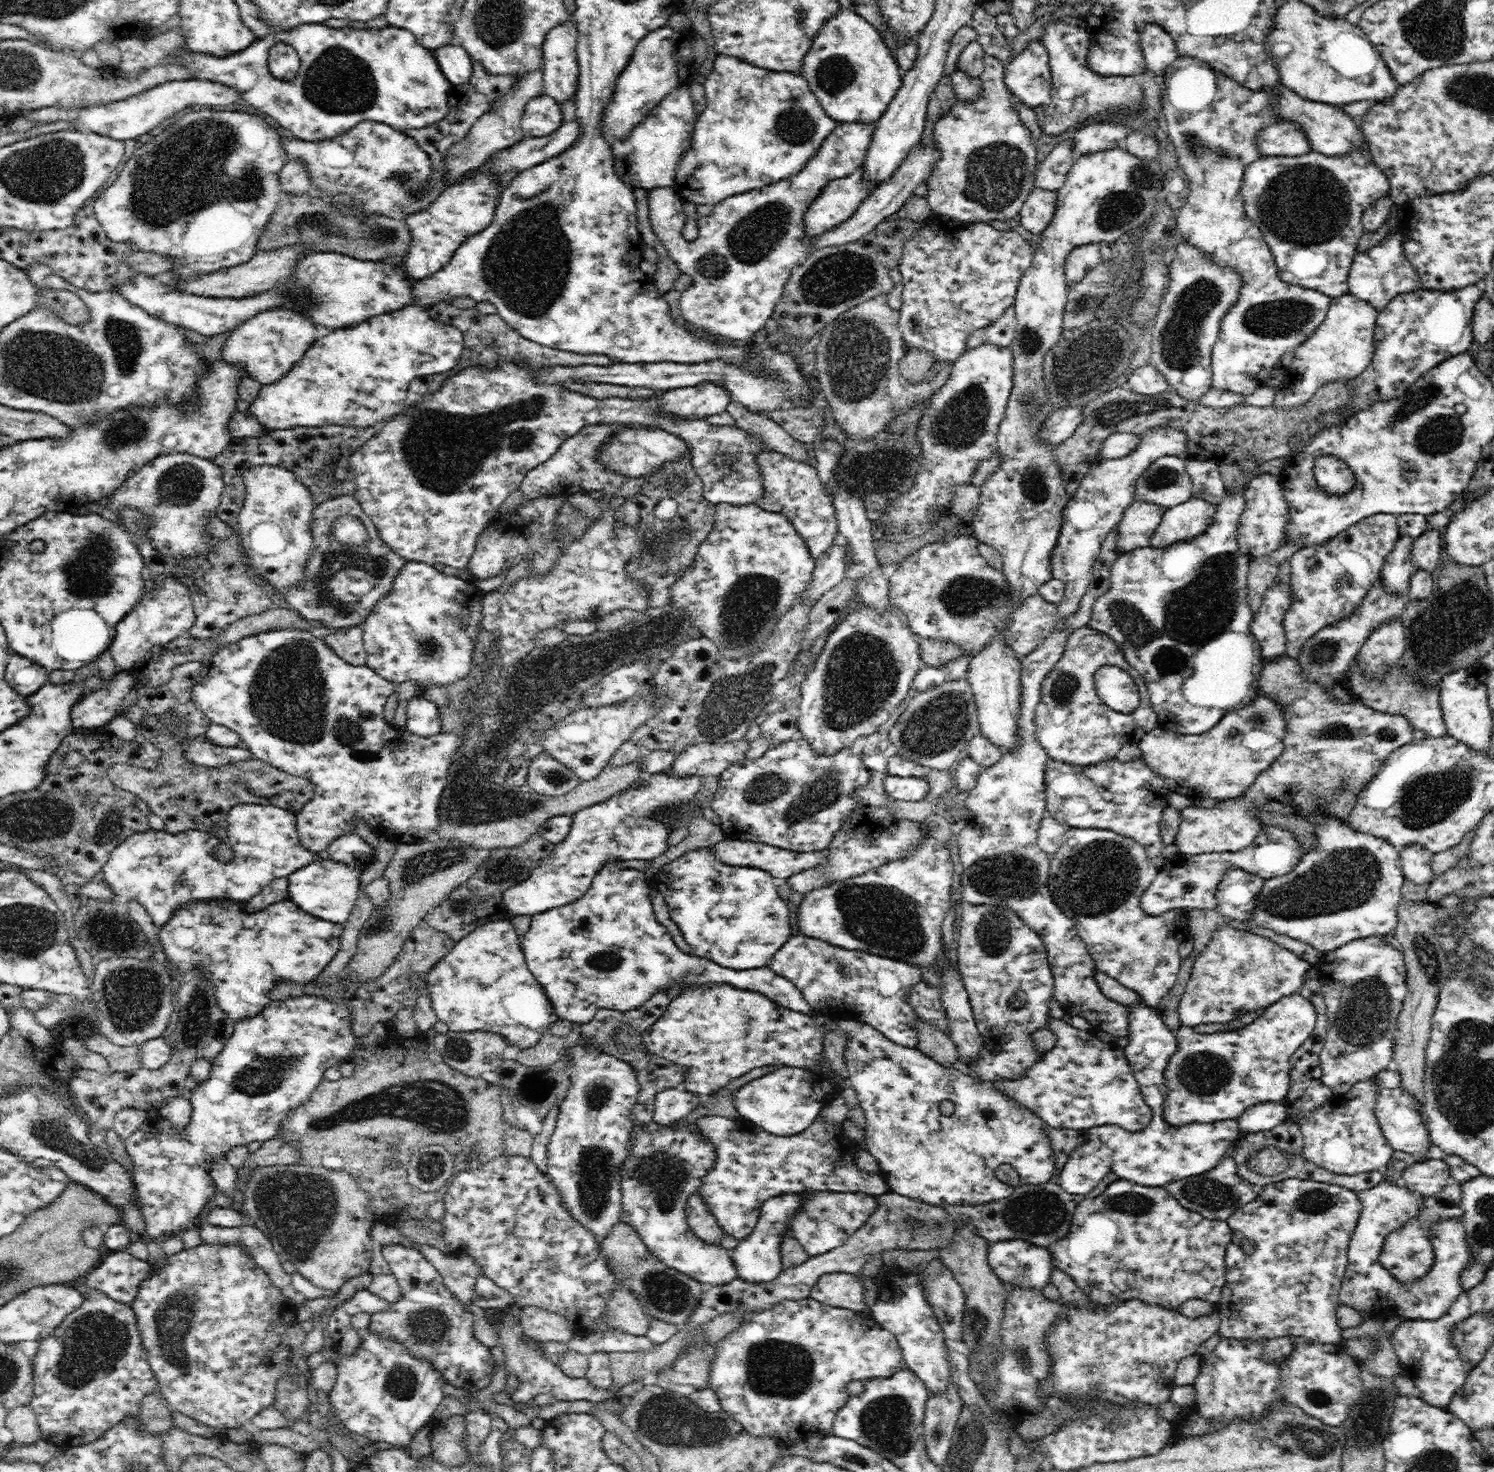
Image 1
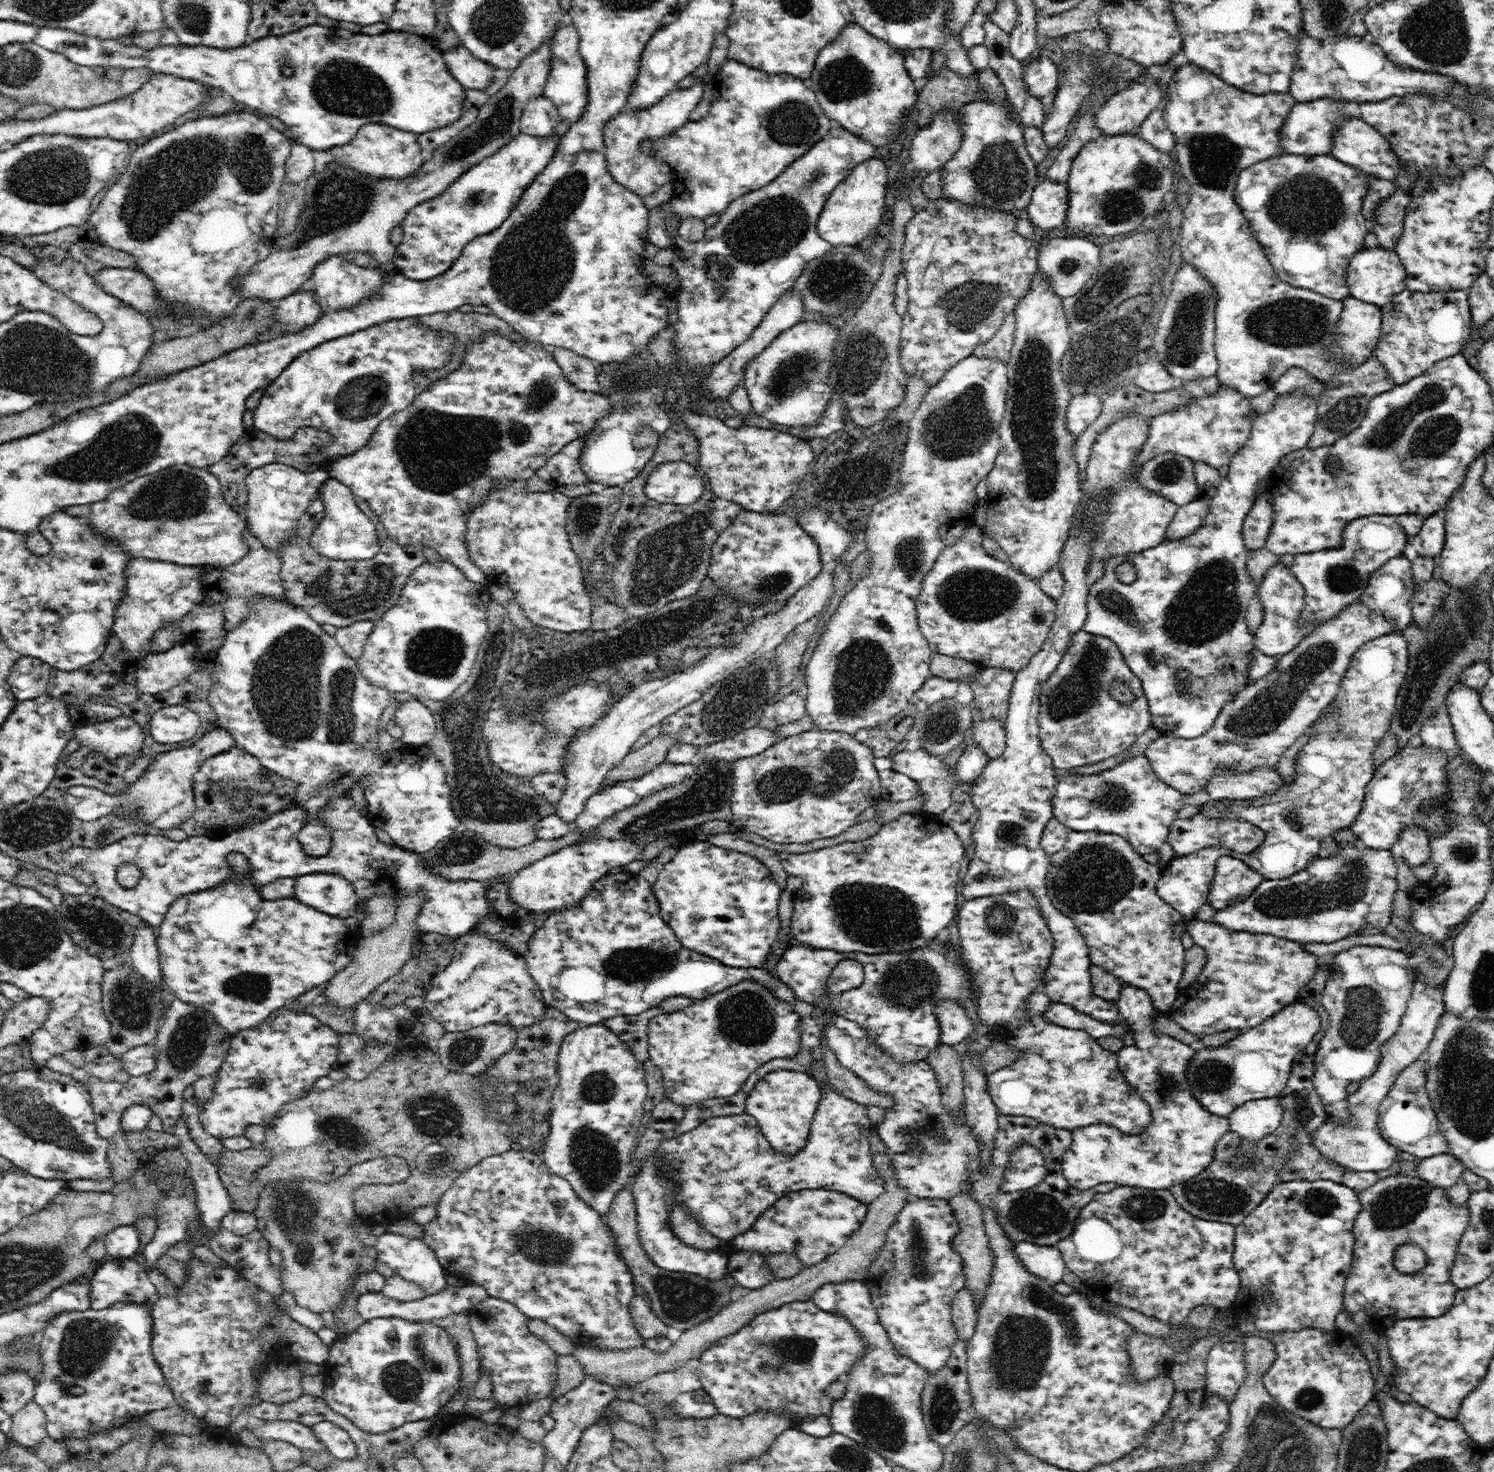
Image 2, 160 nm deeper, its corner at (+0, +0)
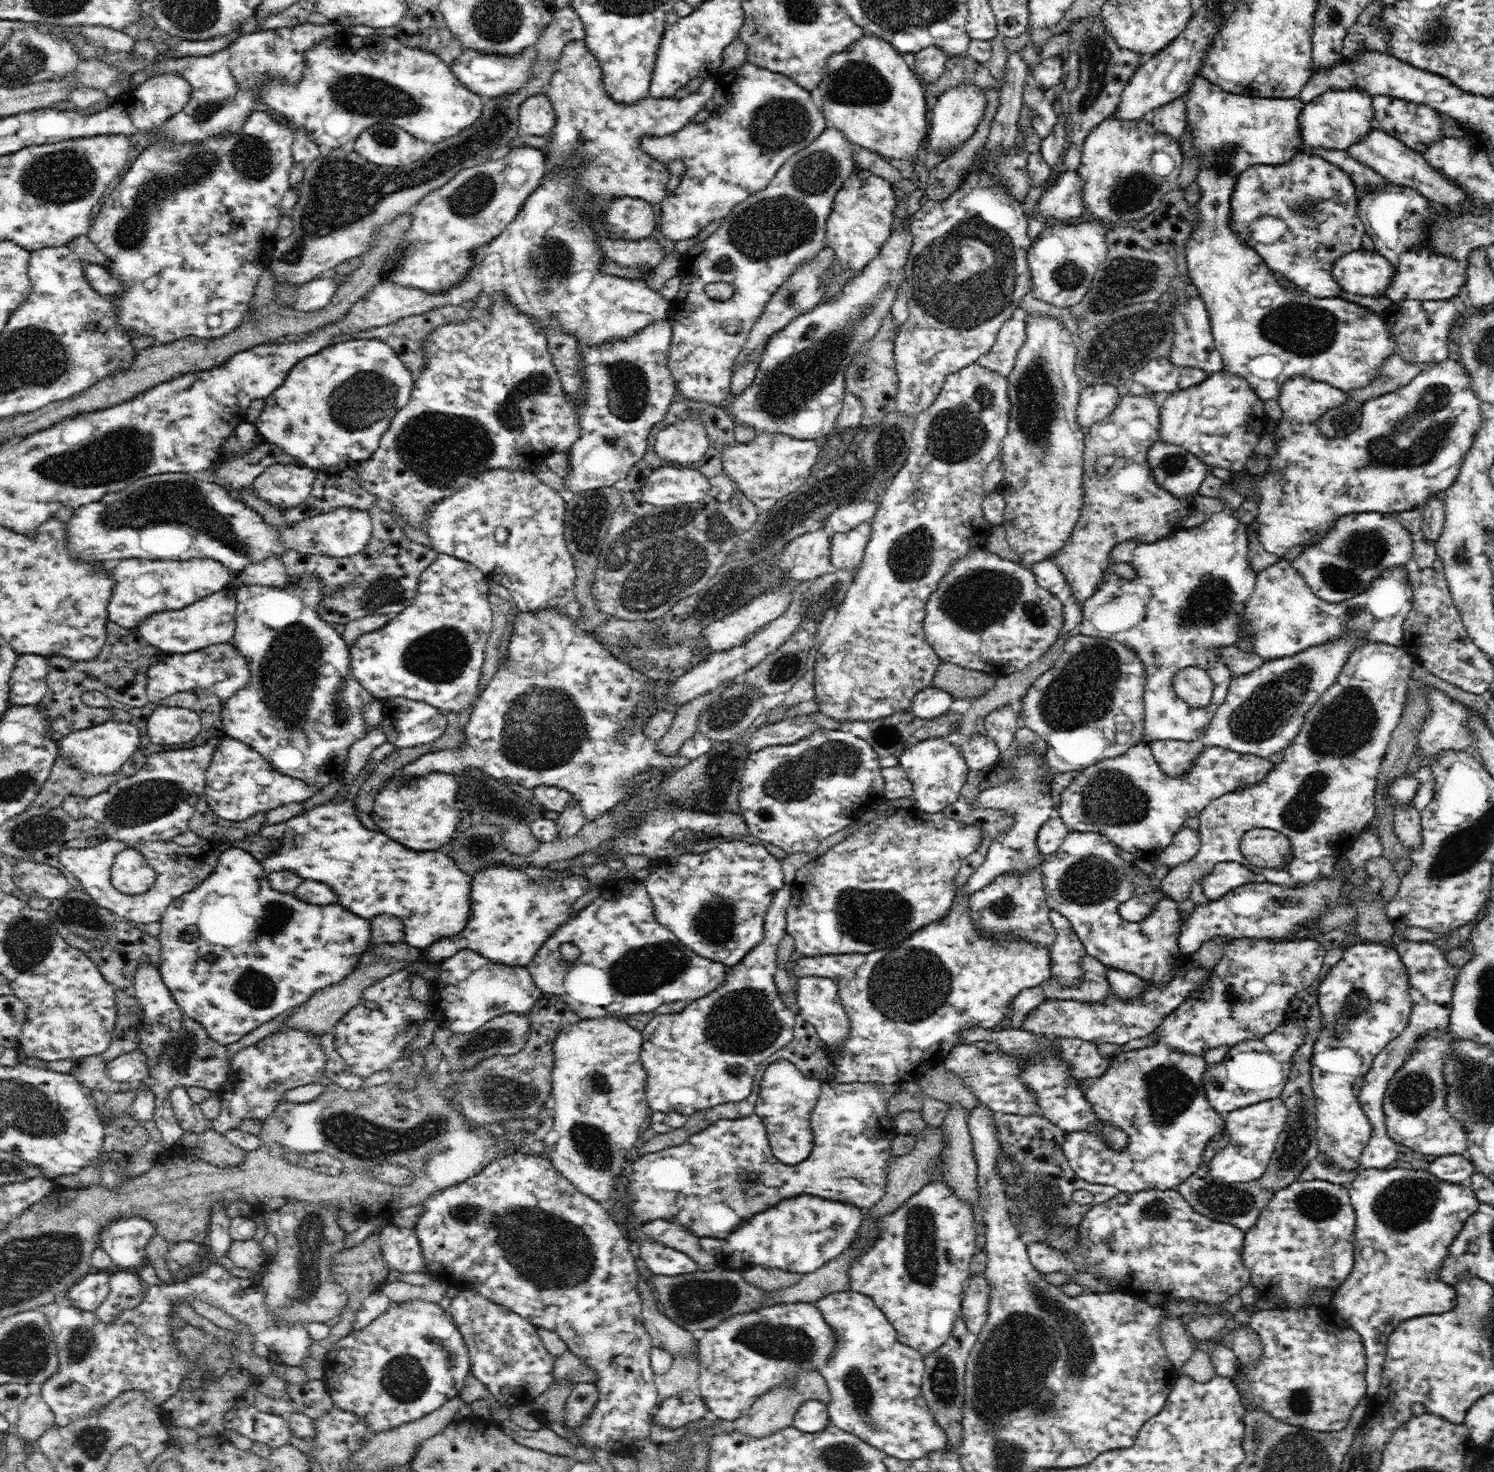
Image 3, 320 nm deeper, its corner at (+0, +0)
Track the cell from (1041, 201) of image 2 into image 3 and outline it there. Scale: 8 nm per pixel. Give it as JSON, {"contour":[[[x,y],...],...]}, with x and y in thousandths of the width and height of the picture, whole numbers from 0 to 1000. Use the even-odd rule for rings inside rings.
{"contour":[[[711,116],[707,123],[697,133],[694,139],[695,148],[700,149],[715,149],[726,145],[726,134],[724,134],[726,123],[720,116]]]}

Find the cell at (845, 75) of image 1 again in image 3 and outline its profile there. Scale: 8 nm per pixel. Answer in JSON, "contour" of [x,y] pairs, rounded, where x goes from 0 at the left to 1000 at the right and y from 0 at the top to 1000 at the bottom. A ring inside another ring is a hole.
{"contour":[[[578,22],[578,24],[574,26],[570,31],[568,31],[568,33],[564,34],[562,37],[554,39],[553,46],[552,46],[552,49],[550,49],[550,54],[549,54],[548,58],[551,69],[550,75],[554,86],[558,86],[561,88],[563,88],[570,97],[576,99],[577,101],[580,101],[584,103],[587,103],[591,107],[601,107],[601,109],[605,109],[606,107],[612,108],[612,106],[613,106],[613,103],[619,98],[622,88],[622,73],[623,72],[623,69],[618,65],[618,62],[617,62],[617,54],[613,52],[612,48],[608,45],[608,42],[605,41],[604,37],[604,36],[601,35],[601,34],[591,26],[588,26],[585,23]]]}

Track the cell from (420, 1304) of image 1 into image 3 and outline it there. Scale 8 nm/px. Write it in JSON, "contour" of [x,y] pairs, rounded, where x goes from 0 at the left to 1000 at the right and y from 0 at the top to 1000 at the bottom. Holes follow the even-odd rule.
{"contour":[[[261,829],[254,840],[255,852],[261,863],[269,865],[286,864],[278,836],[269,834]]]}

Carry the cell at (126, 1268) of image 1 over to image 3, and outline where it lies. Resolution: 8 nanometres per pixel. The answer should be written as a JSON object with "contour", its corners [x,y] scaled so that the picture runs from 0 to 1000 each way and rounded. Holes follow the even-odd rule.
{"contour":[[[78,862],[73,864],[74,878],[72,883],[64,890],[64,894],[71,899],[78,897],[80,891],[93,887],[98,878],[92,864]]]}

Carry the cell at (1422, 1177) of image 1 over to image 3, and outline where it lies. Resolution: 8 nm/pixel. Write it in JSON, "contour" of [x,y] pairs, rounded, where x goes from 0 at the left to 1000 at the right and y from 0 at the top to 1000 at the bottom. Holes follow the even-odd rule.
{"contour":[[[968,784],[961,786],[956,791],[956,796],[963,801],[972,804],[982,804],[988,793],[981,784]]]}

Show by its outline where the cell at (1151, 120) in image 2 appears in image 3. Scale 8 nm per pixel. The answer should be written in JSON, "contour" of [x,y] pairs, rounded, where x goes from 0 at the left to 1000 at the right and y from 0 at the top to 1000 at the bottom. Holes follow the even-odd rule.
{"contour":[[[794,66],[786,67],[784,69],[776,72],[770,76],[770,82],[774,88],[788,95],[795,86]]]}

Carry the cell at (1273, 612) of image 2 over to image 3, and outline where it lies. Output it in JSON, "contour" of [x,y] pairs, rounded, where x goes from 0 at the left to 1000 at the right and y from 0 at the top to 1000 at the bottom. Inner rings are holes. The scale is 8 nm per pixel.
{"contour":[[[857,378],[855,382],[841,389],[840,400],[835,406],[832,419],[830,421],[829,432],[836,432],[838,434],[839,443],[847,448],[866,446],[877,439],[902,432],[904,429],[912,432],[914,436],[928,436],[932,439],[938,439],[940,435],[939,424],[946,411],[946,401],[943,397],[942,389],[940,385],[929,386],[924,391],[921,391],[912,404],[896,410],[890,410],[880,404],[873,392],[865,386],[863,380]]]}

